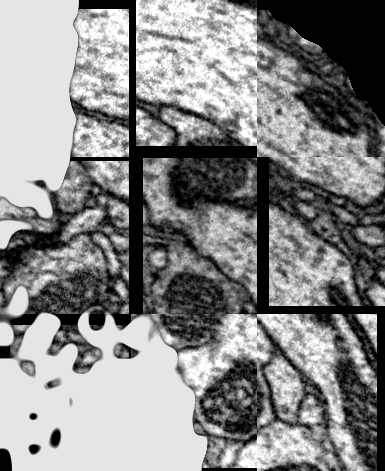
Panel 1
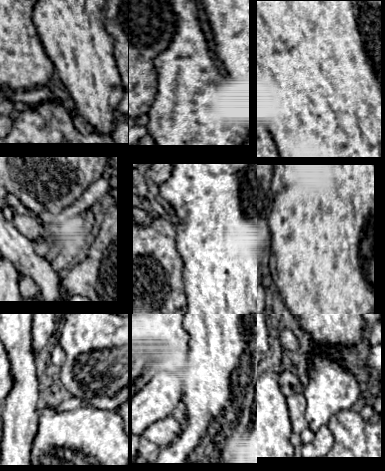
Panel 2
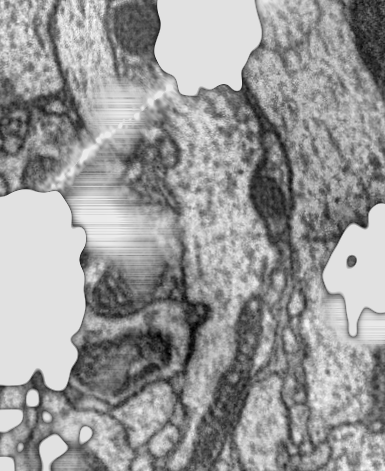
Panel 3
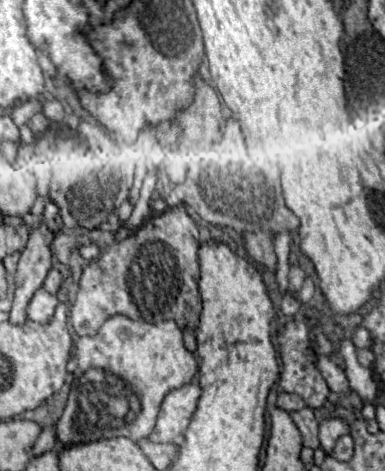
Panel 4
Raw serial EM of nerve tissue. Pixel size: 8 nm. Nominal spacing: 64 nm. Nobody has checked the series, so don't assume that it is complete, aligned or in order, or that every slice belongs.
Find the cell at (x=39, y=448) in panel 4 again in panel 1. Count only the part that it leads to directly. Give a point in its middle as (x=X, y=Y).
(x=230, y=455)

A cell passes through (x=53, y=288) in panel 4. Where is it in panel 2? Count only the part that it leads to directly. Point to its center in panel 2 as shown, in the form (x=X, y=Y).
(x=27, y=286)

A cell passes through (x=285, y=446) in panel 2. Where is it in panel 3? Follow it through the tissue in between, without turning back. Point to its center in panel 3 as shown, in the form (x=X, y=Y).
(x=261, y=436)

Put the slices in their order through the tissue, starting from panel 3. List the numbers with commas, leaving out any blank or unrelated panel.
3, 2, 1, 4

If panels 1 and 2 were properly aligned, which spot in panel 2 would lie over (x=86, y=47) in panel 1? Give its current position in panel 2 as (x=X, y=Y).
(x=268, y=19)

